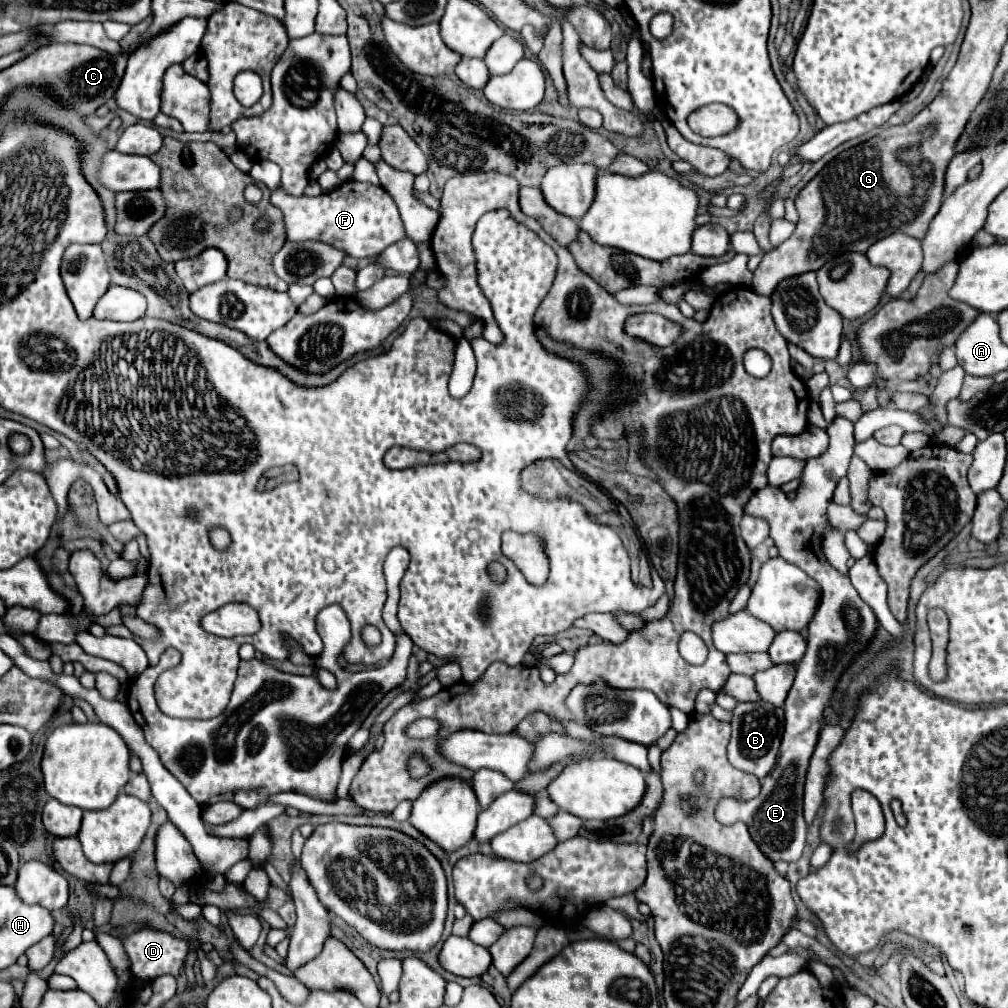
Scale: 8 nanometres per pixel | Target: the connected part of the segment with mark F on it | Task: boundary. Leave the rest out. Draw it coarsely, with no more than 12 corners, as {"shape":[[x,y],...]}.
{"shape":[[345,181],[319,197],[277,187],[287,241],[377,257],[405,239],[393,197]]}

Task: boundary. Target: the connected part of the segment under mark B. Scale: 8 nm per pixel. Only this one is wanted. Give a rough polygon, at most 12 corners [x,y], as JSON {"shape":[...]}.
{"shape":[[737,703],[729,761],[759,779],[775,765],[783,709]]}

